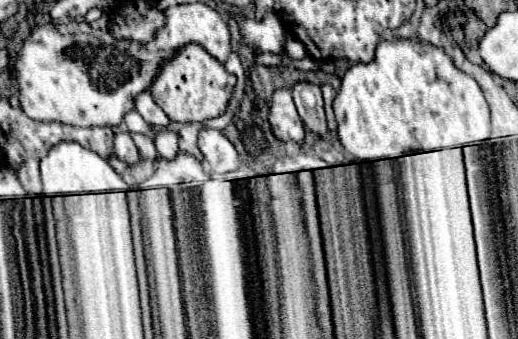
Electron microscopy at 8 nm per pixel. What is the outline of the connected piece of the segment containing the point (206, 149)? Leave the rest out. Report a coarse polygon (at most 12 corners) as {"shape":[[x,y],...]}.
{"shape":[[201,129],[199,149],[213,173],[237,169],[233,143],[219,129]]}

